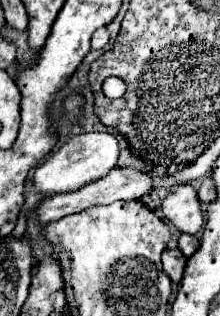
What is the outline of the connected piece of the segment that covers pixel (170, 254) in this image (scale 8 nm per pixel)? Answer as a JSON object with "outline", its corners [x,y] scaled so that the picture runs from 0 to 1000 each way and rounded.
{"outline":[[[755,788],[755,794],[736,801],[736,839],[745,839],[745,864],[755,864],[791,896],[827,889],[845,813],[827,807],[818,788]]]}

